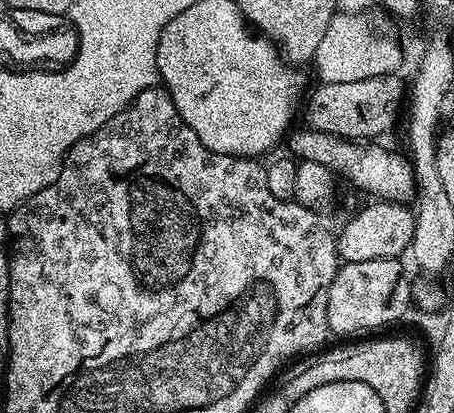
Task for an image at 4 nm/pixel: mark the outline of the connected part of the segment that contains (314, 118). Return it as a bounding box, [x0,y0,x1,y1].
[306,73,405,140]

